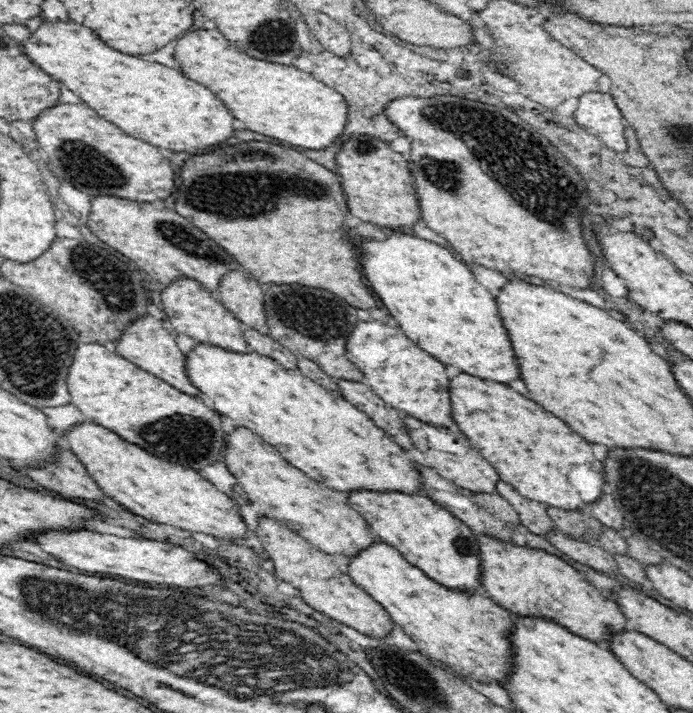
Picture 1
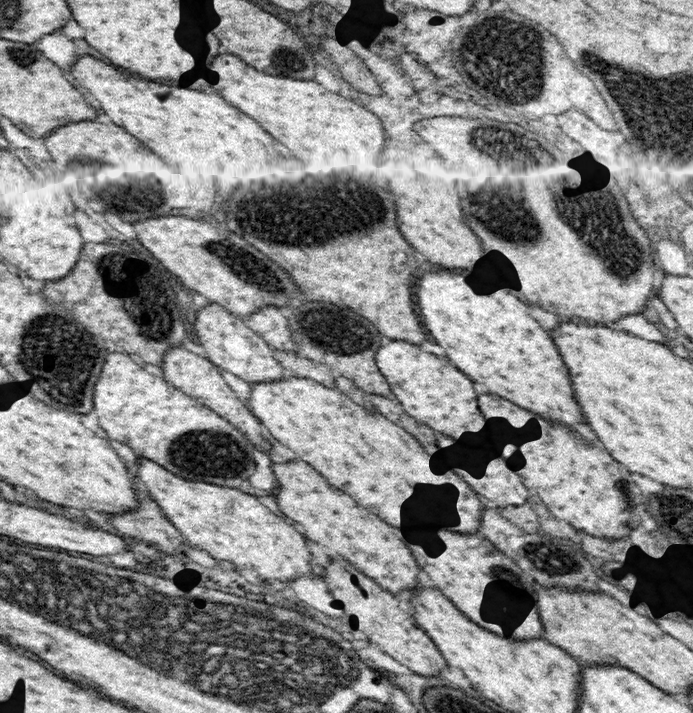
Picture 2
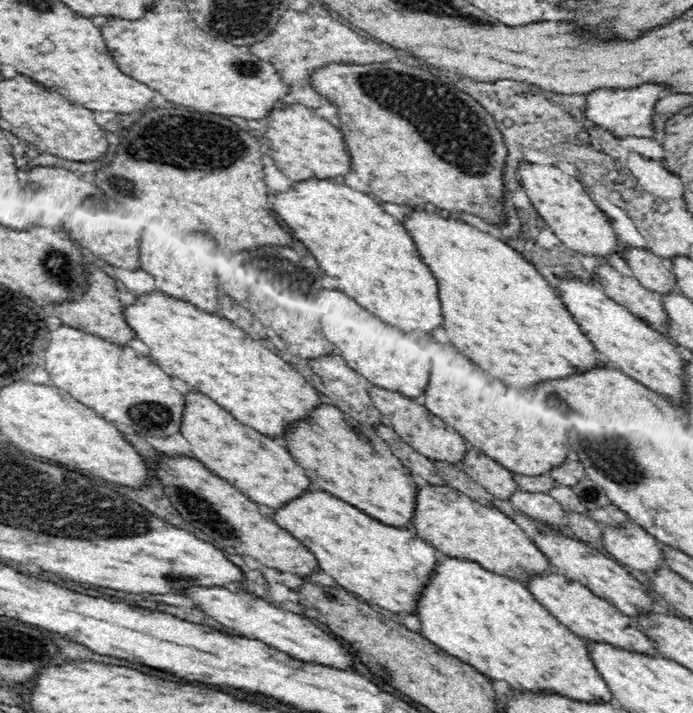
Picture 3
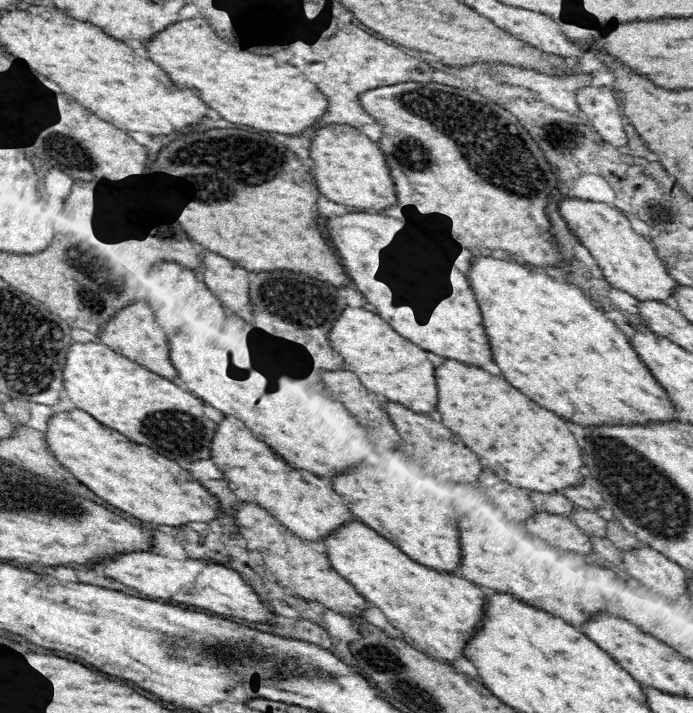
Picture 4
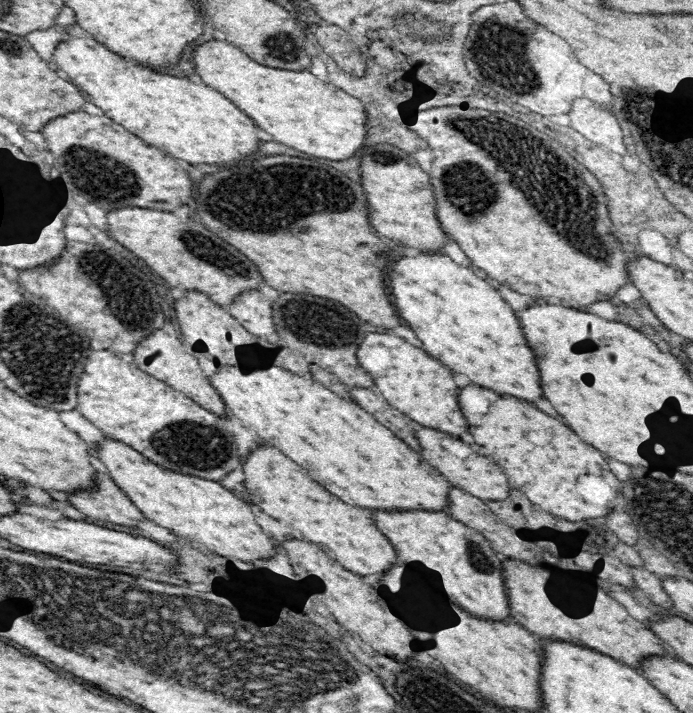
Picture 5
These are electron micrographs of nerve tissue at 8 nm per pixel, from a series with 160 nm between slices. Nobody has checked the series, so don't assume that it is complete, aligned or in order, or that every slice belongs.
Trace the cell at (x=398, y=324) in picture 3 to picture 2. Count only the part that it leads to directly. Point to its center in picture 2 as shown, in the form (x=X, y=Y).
(x=489, y=333)

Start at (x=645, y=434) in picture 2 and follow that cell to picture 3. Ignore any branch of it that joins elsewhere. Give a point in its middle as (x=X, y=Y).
(x=498, y=309)

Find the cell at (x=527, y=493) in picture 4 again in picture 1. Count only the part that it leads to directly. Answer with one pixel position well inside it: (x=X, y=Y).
(x=533, y=515)

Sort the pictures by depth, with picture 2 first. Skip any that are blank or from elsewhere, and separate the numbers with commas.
2, 5, 1, 4, 3

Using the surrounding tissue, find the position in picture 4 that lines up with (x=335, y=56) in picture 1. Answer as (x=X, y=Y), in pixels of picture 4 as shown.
(x=330, y=53)

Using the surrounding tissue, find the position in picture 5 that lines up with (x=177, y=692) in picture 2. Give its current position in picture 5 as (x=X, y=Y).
(x=170, y=693)

